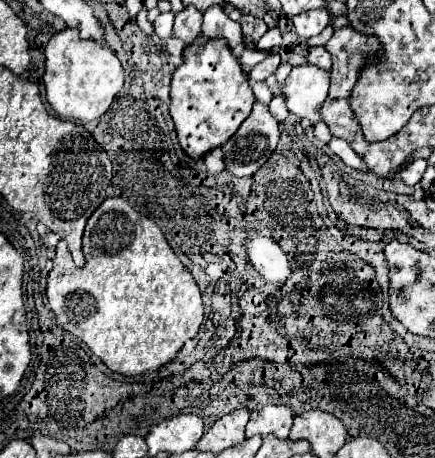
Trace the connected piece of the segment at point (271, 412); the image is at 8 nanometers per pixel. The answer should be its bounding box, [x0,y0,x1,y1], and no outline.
[247,404,293,438]

